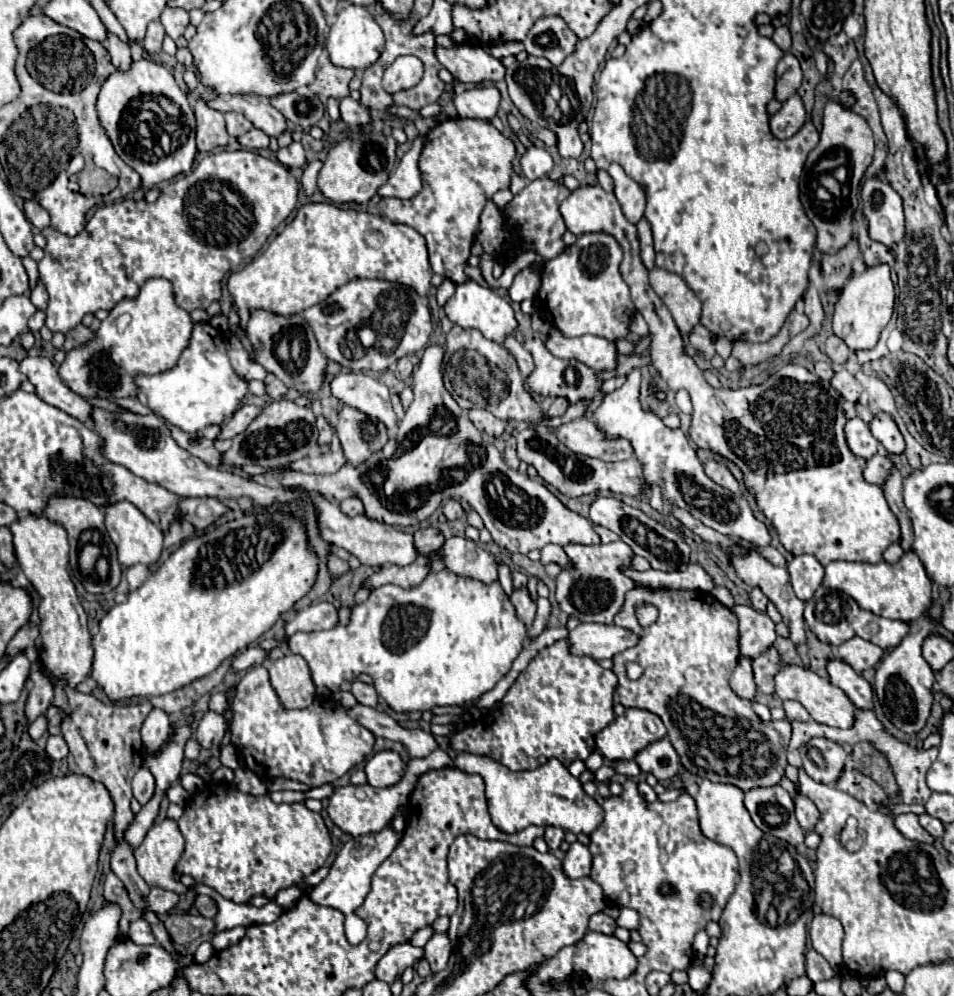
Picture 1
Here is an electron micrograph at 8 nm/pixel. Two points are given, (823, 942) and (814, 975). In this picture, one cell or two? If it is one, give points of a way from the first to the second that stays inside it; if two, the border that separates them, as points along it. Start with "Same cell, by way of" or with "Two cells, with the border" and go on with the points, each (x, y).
Two cells, with the border (810, 947), (813, 948), (816, 952), (819, 952), (819, 955), (822, 955), (823, 959), (826, 959), (827, 963), (830, 964), (830, 966), (837, 973)

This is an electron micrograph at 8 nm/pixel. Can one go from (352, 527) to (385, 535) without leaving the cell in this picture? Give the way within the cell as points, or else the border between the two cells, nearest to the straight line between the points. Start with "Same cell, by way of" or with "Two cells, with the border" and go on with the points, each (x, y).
Same cell, by way of (369, 534)

